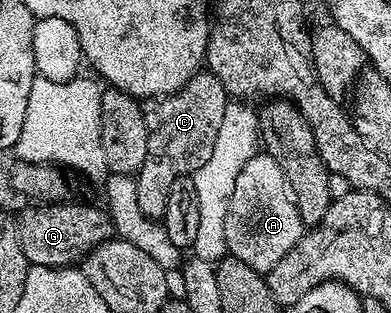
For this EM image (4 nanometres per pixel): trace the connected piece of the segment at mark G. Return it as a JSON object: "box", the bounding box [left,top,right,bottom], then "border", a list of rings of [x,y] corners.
{"box":[16,202,113,268],"border":[[[44,202],[39,206],[28,206],[24,213],[19,213],[16,216],[16,225],[18,226],[18,238],[22,242],[22,254],[26,254],[29,265],[37,264],[38,266],[50,266],[51,268],[70,268],[76,265],[79,265],[83,261],[85,256],[94,251],[95,248],[103,242],[103,240],[109,239],[113,235],[112,220],[108,216],[107,211],[103,207],[95,208],[92,204],[68,204],[69,202]]]}

